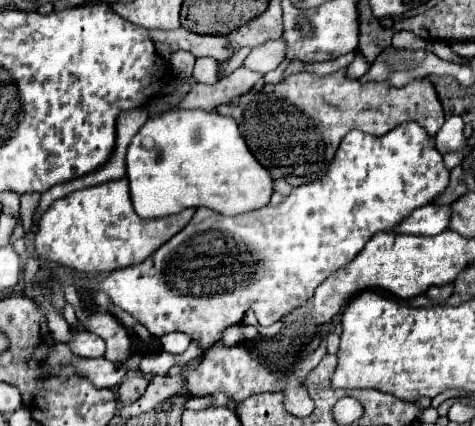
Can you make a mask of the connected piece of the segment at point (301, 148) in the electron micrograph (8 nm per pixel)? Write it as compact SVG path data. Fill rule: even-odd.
M295 73L289 75L289 85L283 81L279 85L263 85L259 93L247 93L239 105L219 105L217 113L233 117L239 125L239 131L255 155L255 159L271 173L275 181L283 179L293 187L299 187L303 183L311 183L315 179L321 179L327 173L327 167L333 161L333 155L341 143L341 139L347 135L351 129L361 129L369 135L385 135L391 129L395 129L401 123L419 123L427 133L435 135L441 125L443 125L443 107L437 99L437 93L427 79L415 79L407 83L401 89L395 89L387 83L359 83L355 79L343 79L341 73L337 75L341 85L313 85L313 75L311 73Z

